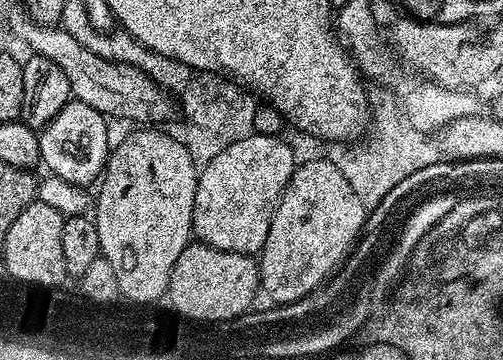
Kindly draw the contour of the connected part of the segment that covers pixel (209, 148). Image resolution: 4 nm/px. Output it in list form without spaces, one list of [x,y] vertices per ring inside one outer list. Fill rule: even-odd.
[[[199,71],[194,72],[190,83],[186,84],[180,94],[186,98],[183,109],[181,111],[180,108],[179,116],[166,124],[165,131],[191,153],[194,163],[210,163],[223,149],[227,149],[228,145],[254,134],[257,101],[240,84],[211,71]]]

